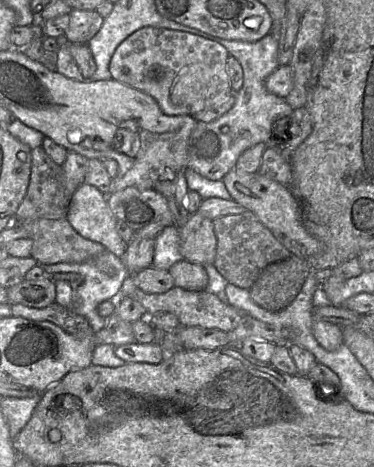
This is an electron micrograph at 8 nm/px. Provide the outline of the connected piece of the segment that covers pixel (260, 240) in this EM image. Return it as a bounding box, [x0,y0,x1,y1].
[212,211,292,289]

